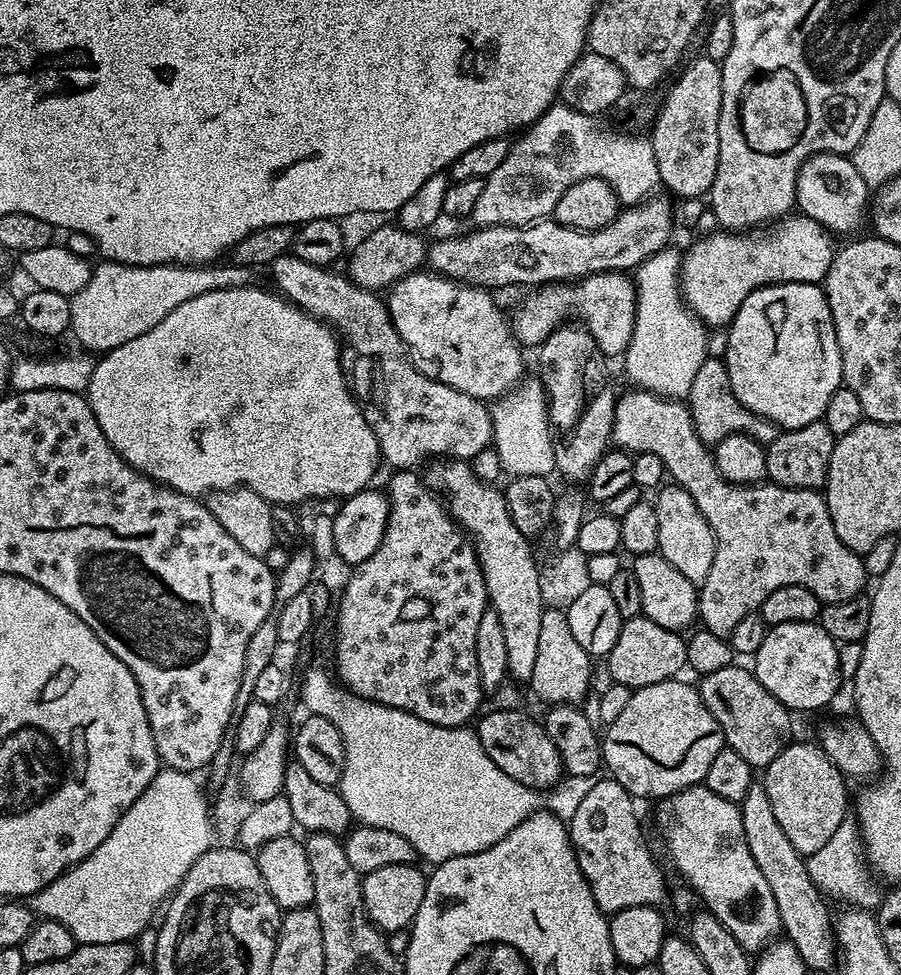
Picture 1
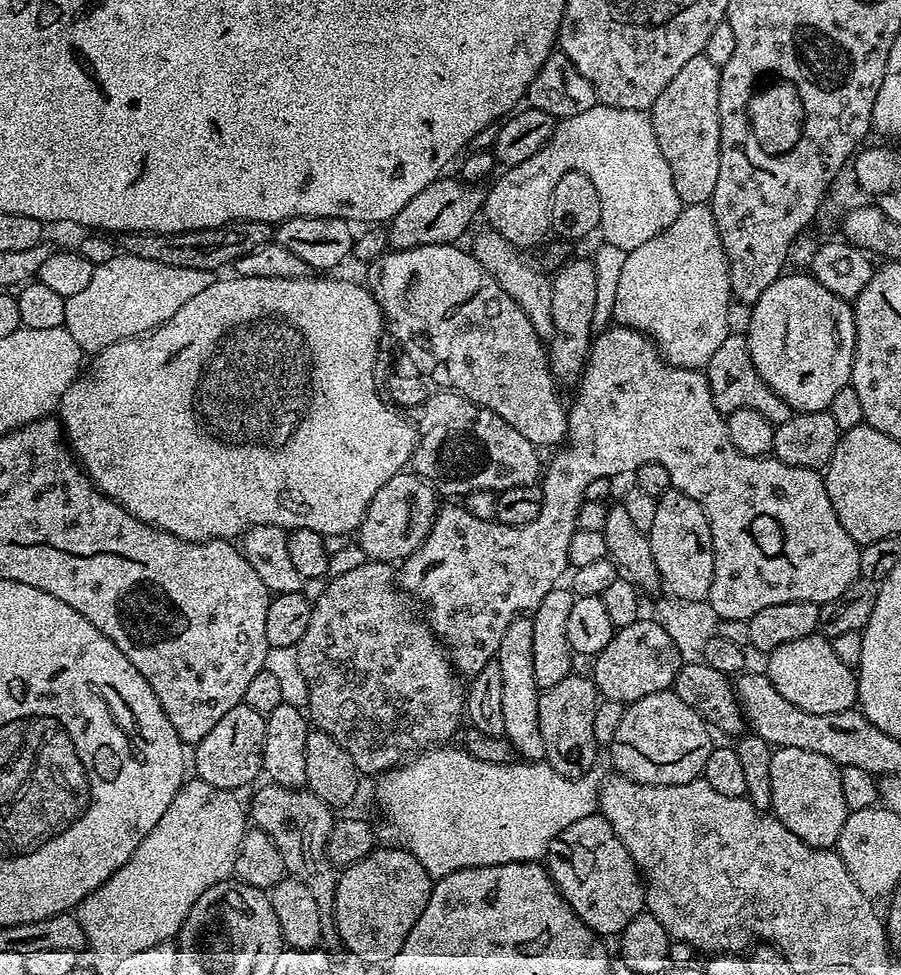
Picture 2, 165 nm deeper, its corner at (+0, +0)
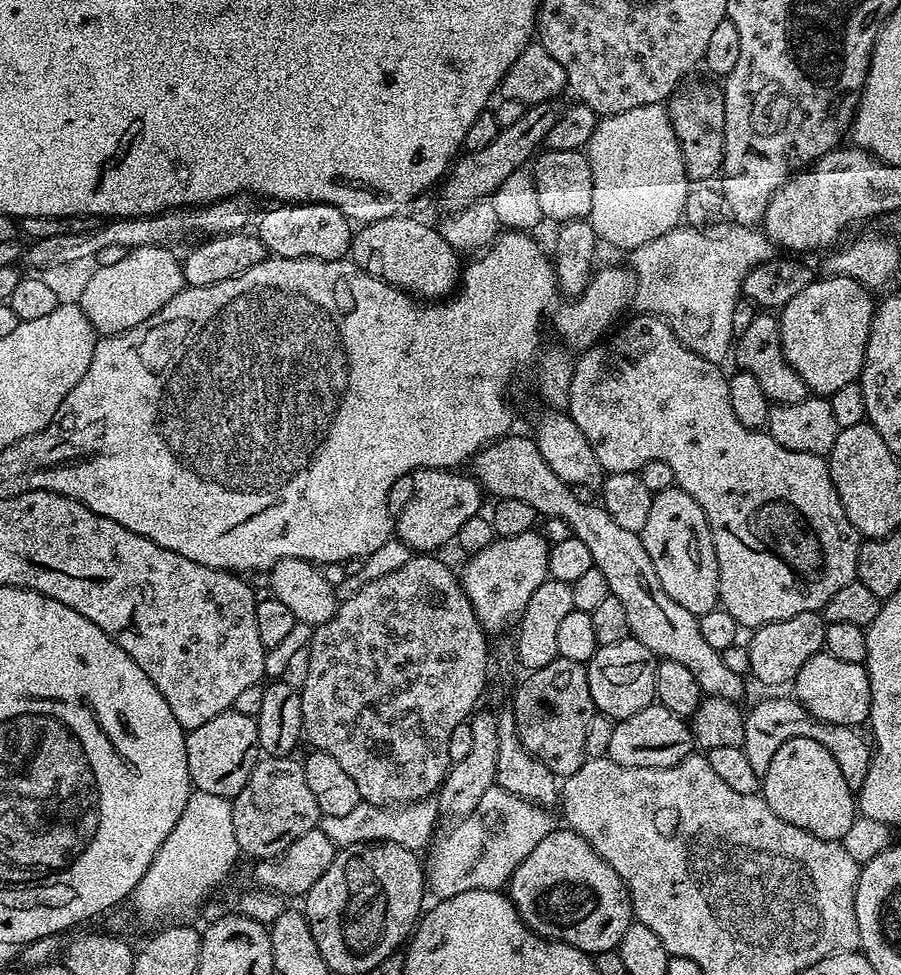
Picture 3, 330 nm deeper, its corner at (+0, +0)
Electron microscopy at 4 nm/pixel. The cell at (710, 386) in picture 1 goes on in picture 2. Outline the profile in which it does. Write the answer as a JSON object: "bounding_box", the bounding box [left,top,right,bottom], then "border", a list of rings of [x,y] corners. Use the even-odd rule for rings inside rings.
{"bounding_box":[706,335,794,426],"border":[[[728,335],[726,342],[722,342],[722,346],[718,346],[718,350],[711,356],[706,375],[710,386],[710,398],[714,400],[714,406],[721,414],[743,408],[758,410],[758,414],[762,414],[762,418],[766,418],[774,426],[786,422],[794,415],[792,407],[782,402],[782,398],[778,398],[778,394],[774,394],[774,390],[770,390],[766,382],[762,382],[758,370],[754,370],[754,362],[750,362],[747,335]]]}

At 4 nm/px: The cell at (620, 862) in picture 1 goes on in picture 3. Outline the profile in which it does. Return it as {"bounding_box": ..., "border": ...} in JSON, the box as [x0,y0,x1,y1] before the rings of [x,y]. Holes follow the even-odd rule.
{"bounding_box":[506,826,634,954],"border":[[[567,826],[548,832],[526,854],[526,862],[514,870],[506,892],[531,932],[545,940],[561,940],[589,954],[619,949],[622,934],[634,923],[628,888],[614,874],[614,866],[603,860],[586,838]]]}

